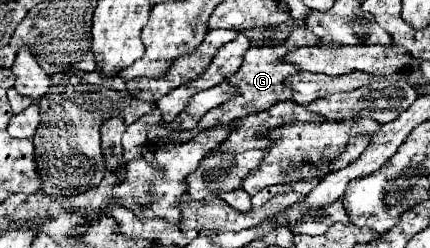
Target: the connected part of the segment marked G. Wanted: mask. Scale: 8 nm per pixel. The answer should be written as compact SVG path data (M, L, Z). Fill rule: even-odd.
M299 27L297 31L293 31L283 45L263 45L263 47L251 47L245 57L243 57L243 65L239 67L237 73L233 73L231 77L227 77L227 83L237 89L237 95L229 101L225 101L223 105L211 109L209 113L205 113L205 117L201 117L201 121L197 123L197 129L193 129L193 133L173 133L171 129L163 127L161 123L153 129L149 129L147 133L147 143L149 145L155 145L159 139L169 139L169 141L189 141L189 137L195 137L197 133L201 133L201 129L211 129L213 125L227 125L227 123L233 123L233 121L239 121L247 115L253 115L253 113L261 113L261 111L267 111L271 105L279 101L286 101L292 99L292 89L285 89L283 87L283 81L287 79L287 75L295 73L297 69L283 63L283 57L295 49L295 47L301 47L301 45L317 45L319 43L319 37L315 37L313 33L309 33L305 27Z

